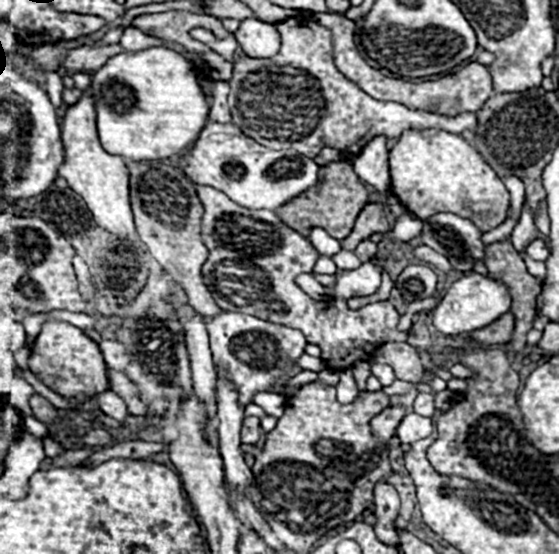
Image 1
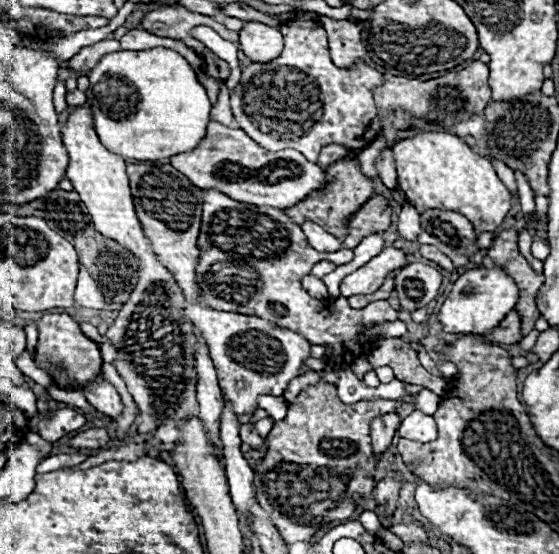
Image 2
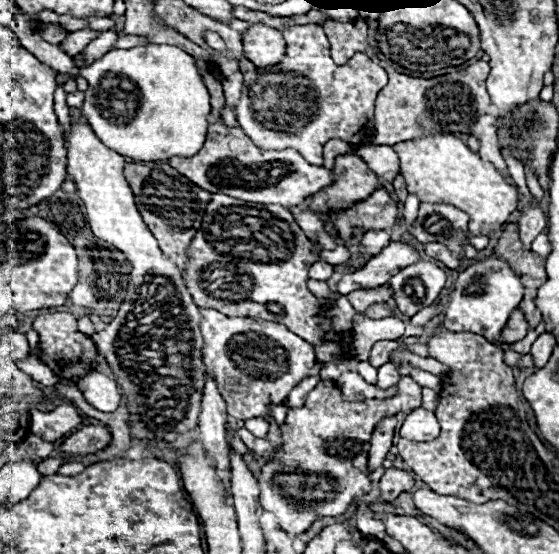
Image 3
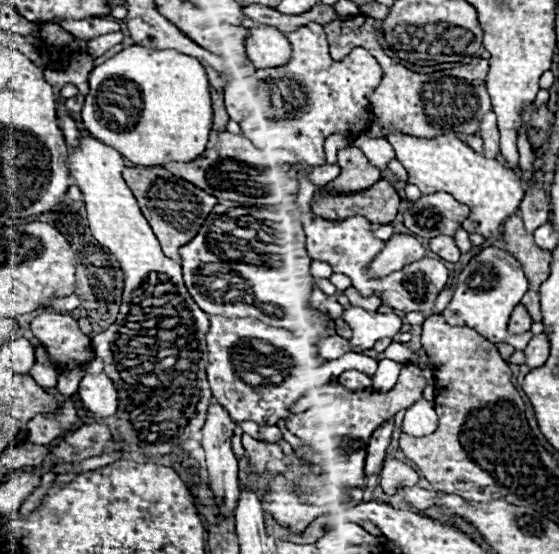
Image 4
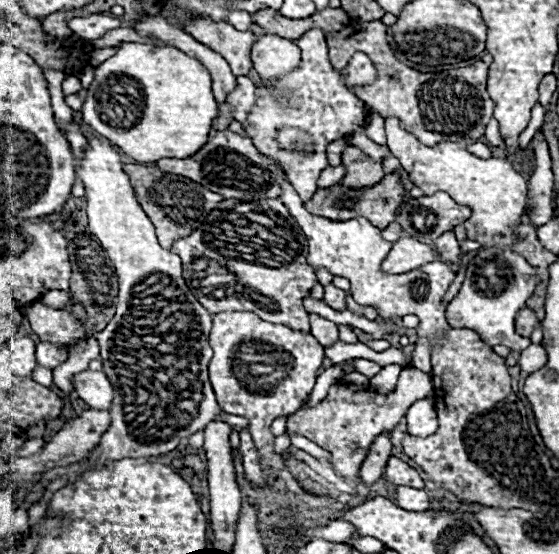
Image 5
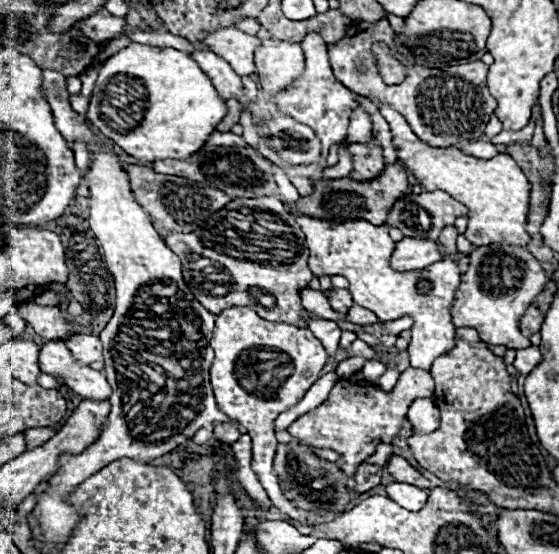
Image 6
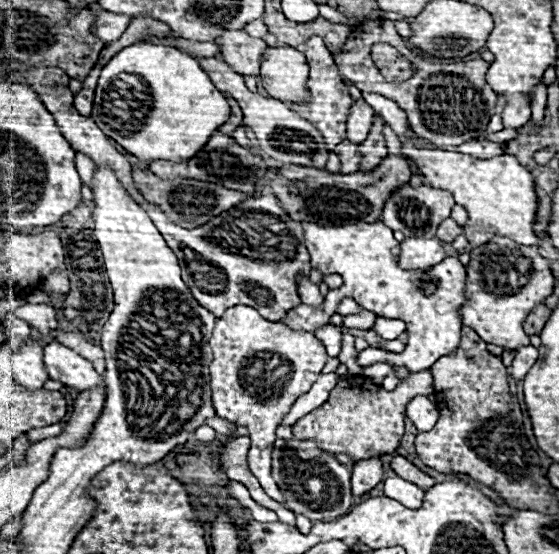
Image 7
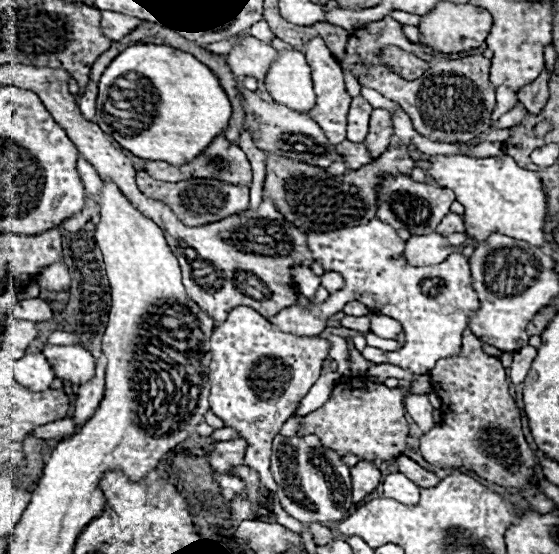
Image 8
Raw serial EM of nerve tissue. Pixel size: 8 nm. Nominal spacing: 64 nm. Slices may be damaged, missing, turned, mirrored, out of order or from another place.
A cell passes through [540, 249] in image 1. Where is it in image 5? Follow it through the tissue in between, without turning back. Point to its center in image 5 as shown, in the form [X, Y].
[554, 237]

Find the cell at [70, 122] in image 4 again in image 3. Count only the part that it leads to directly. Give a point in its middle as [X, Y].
[62, 110]

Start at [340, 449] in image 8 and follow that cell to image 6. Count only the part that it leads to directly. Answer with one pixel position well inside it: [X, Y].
[357, 416]

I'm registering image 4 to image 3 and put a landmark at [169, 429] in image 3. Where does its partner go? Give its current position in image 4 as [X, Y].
[170, 432]

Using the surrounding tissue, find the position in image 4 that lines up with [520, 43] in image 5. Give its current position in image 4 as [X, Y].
[519, 40]

